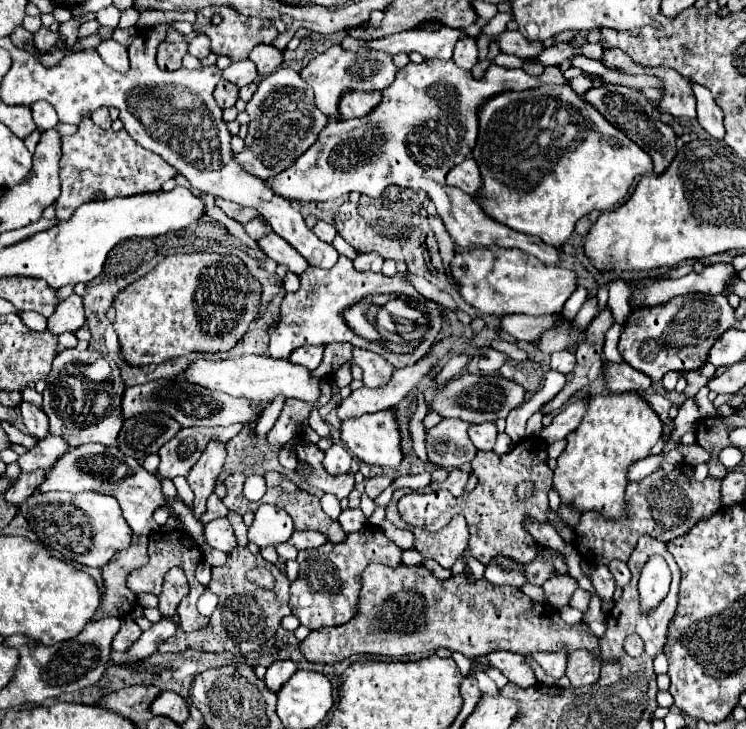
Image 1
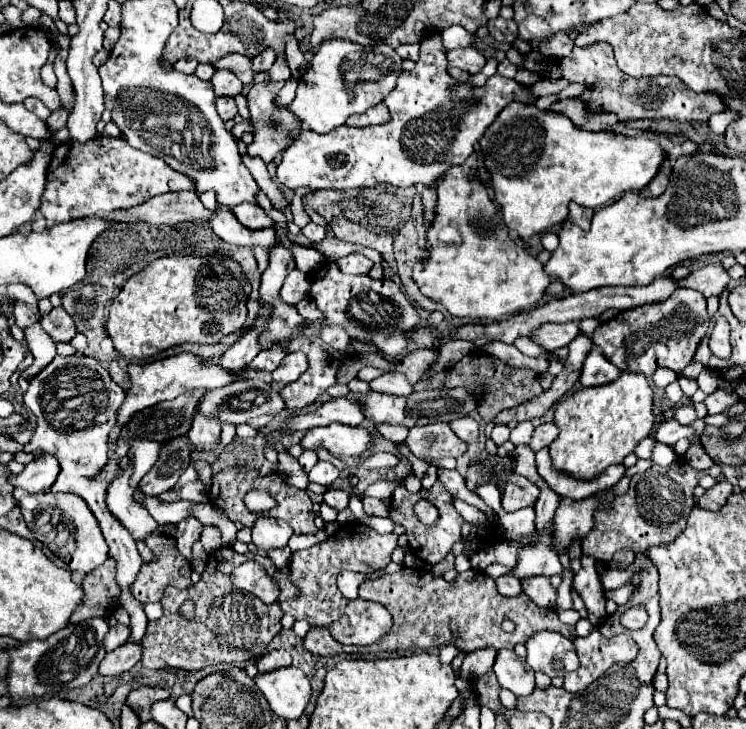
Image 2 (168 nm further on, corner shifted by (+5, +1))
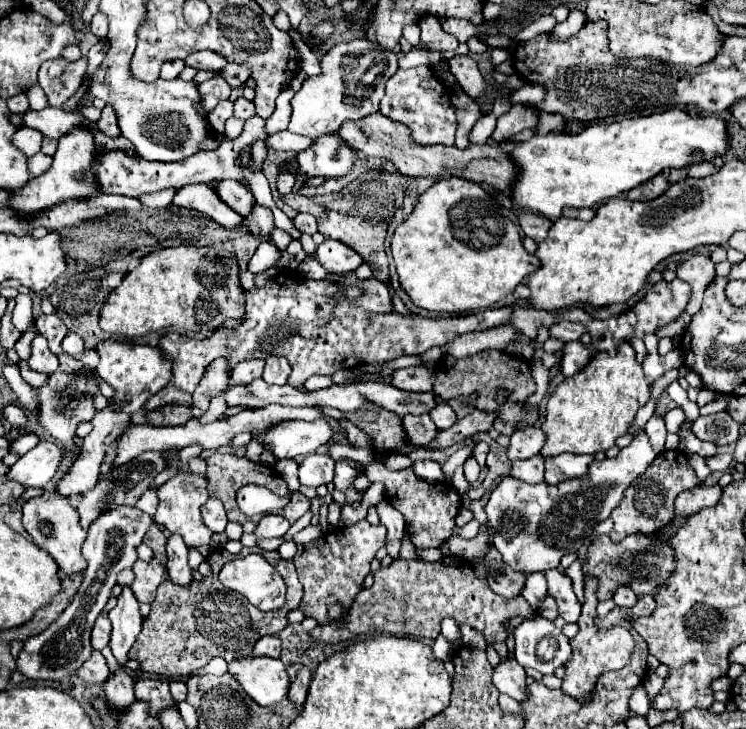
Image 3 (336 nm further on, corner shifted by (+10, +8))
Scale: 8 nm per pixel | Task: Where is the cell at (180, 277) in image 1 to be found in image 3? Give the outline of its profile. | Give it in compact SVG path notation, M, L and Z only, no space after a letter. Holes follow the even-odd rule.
M175 246L163 248L141 258L141 264L131 270L121 286L117 286L107 304L101 308L101 328L109 334L117 334L123 338L145 336L149 332L159 332L163 328L175 326L187 332L215 330L227 318L241 318L245 314L245 290L239 284L239 264L235 254L223 254L213 248L197 248L197 246Z

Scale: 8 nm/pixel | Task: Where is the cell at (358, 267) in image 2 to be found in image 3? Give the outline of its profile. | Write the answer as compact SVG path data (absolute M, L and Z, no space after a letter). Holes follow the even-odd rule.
M325 240L323 244L319 244L315 258L327 272L335 272L335 274L351 272L363 262L357 252L353 252L349 246L337 240Z

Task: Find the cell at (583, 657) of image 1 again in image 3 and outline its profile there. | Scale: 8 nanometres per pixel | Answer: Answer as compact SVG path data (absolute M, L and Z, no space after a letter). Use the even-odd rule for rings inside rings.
M589 578L585 582L585 604L583 604L583 610L581 610L581 618L577 620L579 632L577 632L577 636L573 636L569 640L571 648L573 648L573 656L565 664L565 678L563 678L563 686L561 686L561 690L565 694L569 694L571 698L575 698L579 702L589 700L589 696L593 694L593 688L595 688L595 684L597 684L597 680L603 672L619 670L625 664L629 664L629 658L631 658L631 652L633 652L633 638L631 638L629 630L625 630L623 627L613 627L609 630L595 628L595 624L593 624L595 606L599 602L595 594L597 594L597 580Z

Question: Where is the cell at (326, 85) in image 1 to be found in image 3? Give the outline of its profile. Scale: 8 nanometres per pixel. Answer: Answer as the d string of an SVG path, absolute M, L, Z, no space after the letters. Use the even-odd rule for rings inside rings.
M351 40L333 46L321 60L321 74L307 78L301 90L293 96L293 116L289 130L309 138L339 132L347 120L361 120L379 110L379 100L385 96L385 82L397 70L397 56L371 40Z

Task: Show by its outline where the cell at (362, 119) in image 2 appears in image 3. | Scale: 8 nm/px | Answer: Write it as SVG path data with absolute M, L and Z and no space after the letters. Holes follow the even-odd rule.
M371 114L365 116L359 122L345 122L339 136L349 142L357 152L361 152L363 158L367 156L379 156L387 162L393 162L397 172L401 174L411 174L411 176L459 176L471 182L487 182L501 192L509 194L513 188L513 180L517 180L517 166L513 164L513 156L509 156L505 150L499 148L499 144L469 144L465 150L457 146L443 146L443 144L433 144L433 146L423 146L423 144L413 144L413 138L409 136L409 128L403 124L397 124L383 114Z

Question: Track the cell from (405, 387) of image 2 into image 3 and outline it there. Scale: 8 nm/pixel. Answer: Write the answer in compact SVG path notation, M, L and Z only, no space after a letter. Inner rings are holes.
M411 366L411 368L401 368L393 372L393 386L399 390L407 392L429 392L433 390L435 384L435 372L427 366Z

